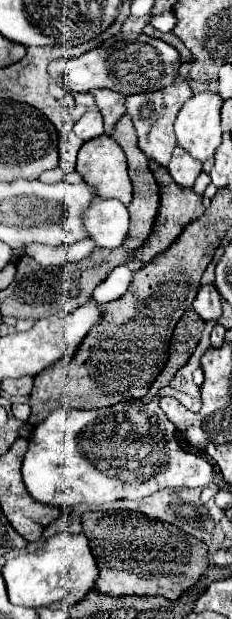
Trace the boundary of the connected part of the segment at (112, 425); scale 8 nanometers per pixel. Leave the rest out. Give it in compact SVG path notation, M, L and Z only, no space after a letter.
M170 386L162 388L150 402L142 400L126 400L102 410L74 410L74 408L58 408L44 422L32 428L28 436L28 452L22 462L22 478L34 500L42 504L66 506L72 508L76 504L104 504L112 500L140 500L154 490L162 488L204 488L212 482L214 470L208 458L194 454L182 438L176 436L178 428L166 418L160 408L160 398L172 396L180 400L188 410L198 412L200 400L186 396Z

